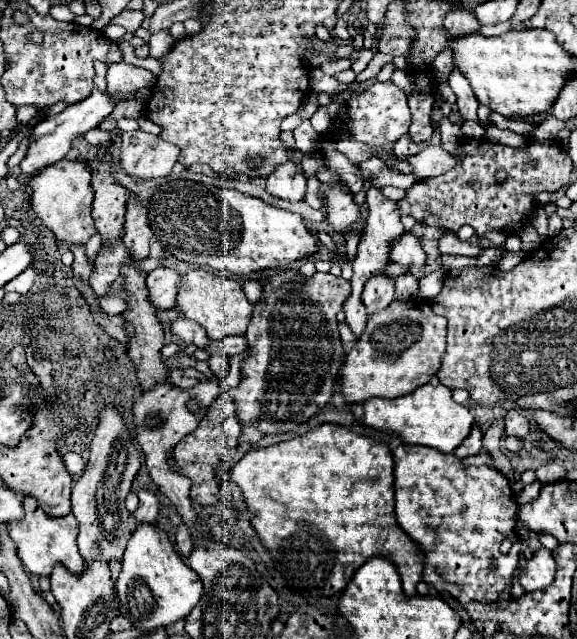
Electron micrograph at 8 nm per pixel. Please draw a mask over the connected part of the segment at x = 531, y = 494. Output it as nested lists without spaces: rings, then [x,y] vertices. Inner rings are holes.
[[[533,481],[531,485],[525,485],[525,487],[523,487],[523,491],[519,493],[519,499],[517,499],[517,501],[519,501],[521,505],[535,501],[535,499],[537,499],[537,495],[539,495],[539,489],[541,489],[541,483],[539,483],[539,481]]]

